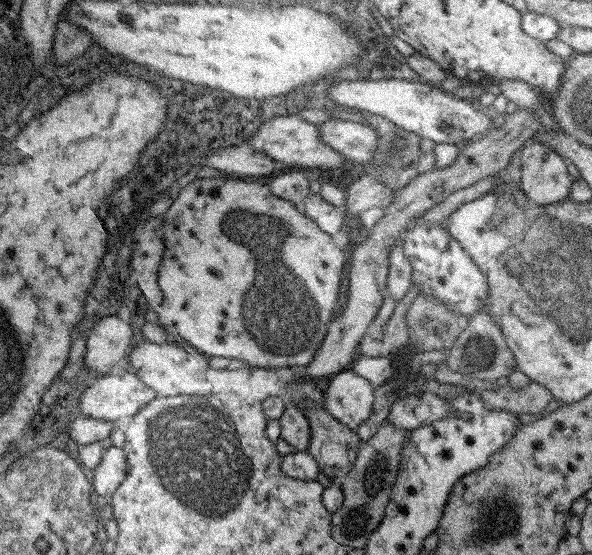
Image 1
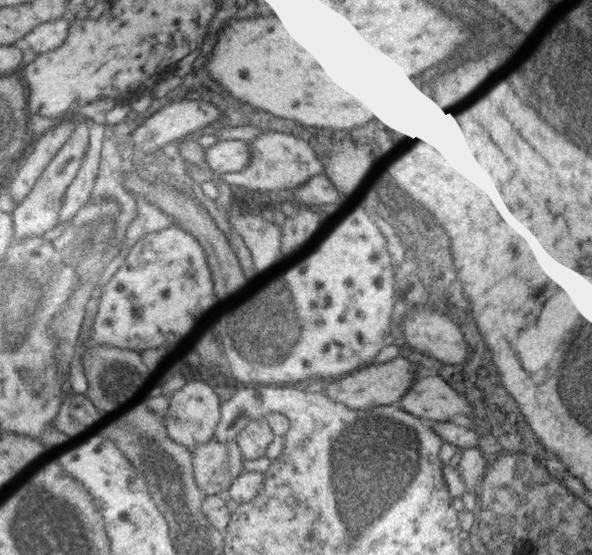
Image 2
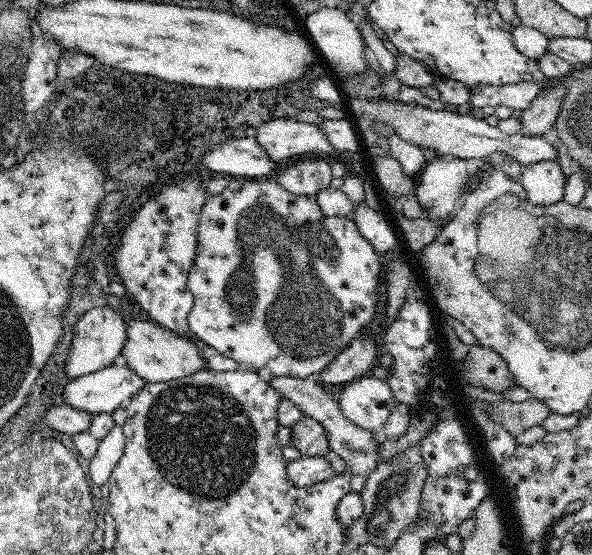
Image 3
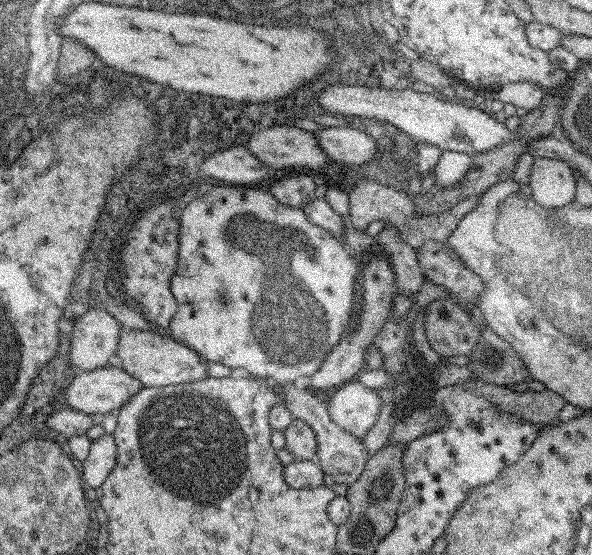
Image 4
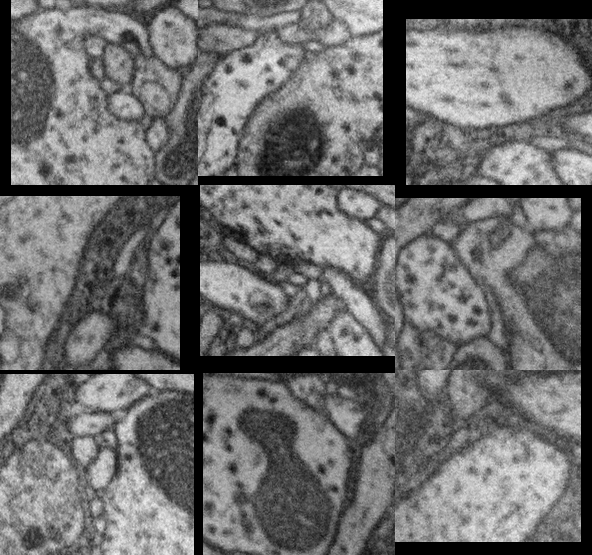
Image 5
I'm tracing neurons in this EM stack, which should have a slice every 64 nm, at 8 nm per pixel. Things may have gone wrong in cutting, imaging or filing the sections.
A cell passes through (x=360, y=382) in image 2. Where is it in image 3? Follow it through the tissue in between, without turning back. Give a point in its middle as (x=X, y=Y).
(x=159, y=357)

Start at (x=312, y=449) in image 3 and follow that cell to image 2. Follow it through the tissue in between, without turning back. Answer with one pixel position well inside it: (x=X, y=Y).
(x=253, y=441)

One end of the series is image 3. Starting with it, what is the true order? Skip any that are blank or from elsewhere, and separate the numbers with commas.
3, 4, 1, 5, 2

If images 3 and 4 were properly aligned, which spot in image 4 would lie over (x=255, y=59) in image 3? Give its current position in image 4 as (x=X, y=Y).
(x=240, y=66)

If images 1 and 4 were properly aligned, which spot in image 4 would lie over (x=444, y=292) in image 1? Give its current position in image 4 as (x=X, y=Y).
(x=452, y=301)

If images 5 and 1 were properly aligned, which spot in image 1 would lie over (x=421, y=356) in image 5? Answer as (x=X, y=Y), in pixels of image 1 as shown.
(x=425, y=335)

